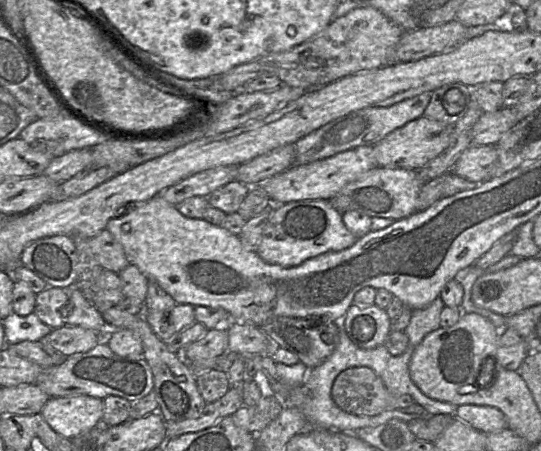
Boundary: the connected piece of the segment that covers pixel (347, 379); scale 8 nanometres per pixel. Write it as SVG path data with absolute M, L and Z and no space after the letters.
M351 367L340 372L332 384L332 397L345 412L358 416L377 415L386 409L399 409L406 413L427 413L410 395L393 396L383 380L369 367Z

